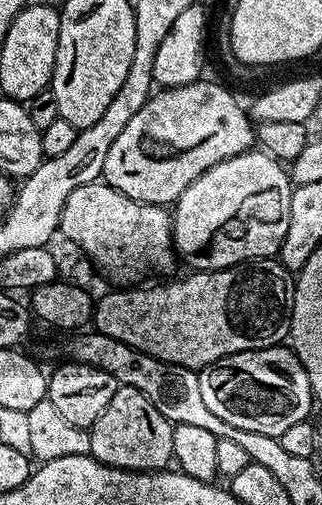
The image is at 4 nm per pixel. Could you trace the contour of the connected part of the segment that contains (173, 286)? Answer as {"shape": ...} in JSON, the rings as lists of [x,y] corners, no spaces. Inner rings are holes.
{"shape":[[[278,257],[251,258],[247,262],[239,262],[235,266],[230,266],[224,270],[196,270],[188,273],[188,278],[183,278],[180,282],[167,282],[164,286],[147,286],[142,288],[111,288],[108,294],[98,295],[95,303],[95,313],[93,315],[93,326],[96,331],[105,336],[113,336],[113,340],[121,340],[121,344],[129,344],[129,348],[145,352],[154,358],[160,358],[163,362],[184,366],[196,372],[203,367],[221,360],[225,356],[233,356],[237,352],[246,350],[260,350],[270,346],[278,346],[290,335],[291,332],[291,309],[295,299],[296,279],[292,271],[286,270]]]}

